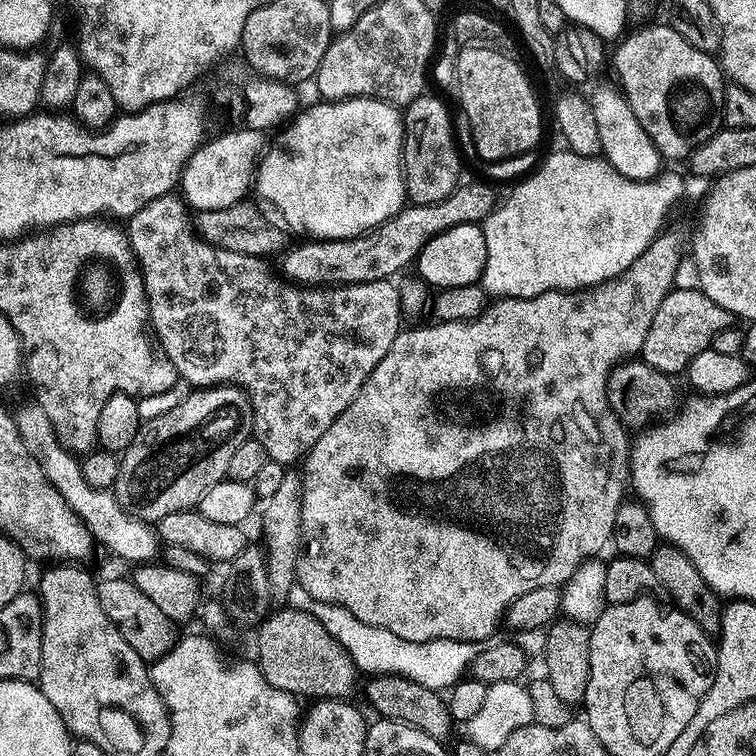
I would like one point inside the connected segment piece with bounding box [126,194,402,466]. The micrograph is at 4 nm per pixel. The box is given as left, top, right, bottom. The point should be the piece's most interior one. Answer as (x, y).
(302, 353)

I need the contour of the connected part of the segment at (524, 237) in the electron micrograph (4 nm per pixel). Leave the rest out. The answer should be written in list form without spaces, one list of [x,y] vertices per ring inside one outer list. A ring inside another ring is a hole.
[[[567,150],[552,152],[544,156],[533,171],[528,172],[517,183],[517,188],[508,196],[508,201],[497,206],[482,222],[484,237],[486,238],[486,266],[482,277],[482,287],[492,298],[534,298],[538,294],[547,292],[575,292],[585,288],[592,288],[607,280],[613,280],[628,268],[624,265],[624,176],[600,156],[579,156]]]

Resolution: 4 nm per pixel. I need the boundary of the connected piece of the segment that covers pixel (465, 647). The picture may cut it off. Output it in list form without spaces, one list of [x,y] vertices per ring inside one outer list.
[[[303,594],[297,596],[297,600],[294,600],[295,607],[309,612],[314,618],[318,618],[318,622],[322,622],[322,626],[326,626],[326,630],[330,630],[330,634],[334,638],[338,638],[338,642],[344,647],[346,654],[350,654],[350,658],[361,673],[368,672],[367,674],[372,676],[405,676],[407,680],[413,680],[427,688],[447,690],[465,675],[478,651],[477,645],[467,640],[406,642],[406,638],[398,638],[398,634],[390,634],[390,630],[382,630],[378,626],[370,626],[366,622],[354,618],[354,614],[350,614],[350,610],[346,610],[342,606],[327,604]]]

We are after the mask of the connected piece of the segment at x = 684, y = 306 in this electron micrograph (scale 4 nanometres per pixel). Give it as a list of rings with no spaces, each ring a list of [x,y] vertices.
[[[673,287],[666,298],[662,298],[662,306],[658,306],[658,314],[654,314],[650,330],[646,330],[646,342],[640,356],[654,370],[667,374],[683,373],[695,356],[712,346],[714,334],[722,334],[722,330],[733,327],[733,324],[734,317],[722,310],[714,298],[706,298],[699,287]]]

